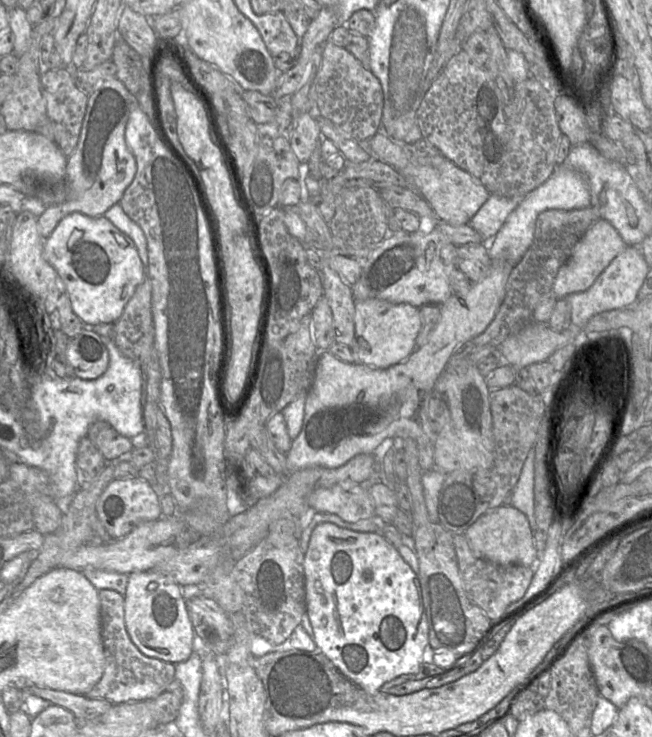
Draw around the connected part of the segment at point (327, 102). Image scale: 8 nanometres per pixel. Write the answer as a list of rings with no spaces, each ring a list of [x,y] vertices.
[[[326,41],[321,63],[309,94],[309,113],[333,122],[354,139],[366,141],[381,127],[383,91],[378,78],[349,51]]]

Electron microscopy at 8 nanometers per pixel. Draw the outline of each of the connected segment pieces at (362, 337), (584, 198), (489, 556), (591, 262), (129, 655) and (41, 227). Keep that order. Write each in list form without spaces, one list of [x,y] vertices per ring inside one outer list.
[[[378,299],[355,304],[355,338],[352,352],[356,363],[372,368],[386,369],[405,361],[416,349],[416,339],[421,328],[419,308],[410,304],[394,304]]]
[[[560,165],[545,183],[523,198],[498,233],[491,240],[484,241],[492,264],[516,264],[524,256],[533,243],[536,220],[543,211],[587,208],[590,206],[589,201],[589,188],[585,179],[571,168]]]
[[[501,505],[480,516],[464,533],[475,556],[500,566],[523,565],[534,568],[538,552],[526,516],[511,505]]]
[[[599,219],[585,232],[567,262],[559,269],[552,288],[553,295],[558,300],[572,293],[587,290],[627,246],[617,230],[607,220]]]
[[[99,590],[101,629],[105,653],[105,669],[99,682],[85,695],[88,698],[105,699],[112,704],[148,701],[165,691],[175,680],[175,665],[144,655],[131,641],[124,619],[124,596],[115,590]]]
[[[116,78],[106,80],[87,96],[78,143],[67,157],[69,198],[61,204],[47,207],[38,217],[38,230],[43,240],[47,239],[58,223],[69,214],[81,213],[91,218],[103,216],[111,206],[119,203],[136,173],[136,160],[125,142],[125,127],[129,115],[139,106],[136,98]]]

